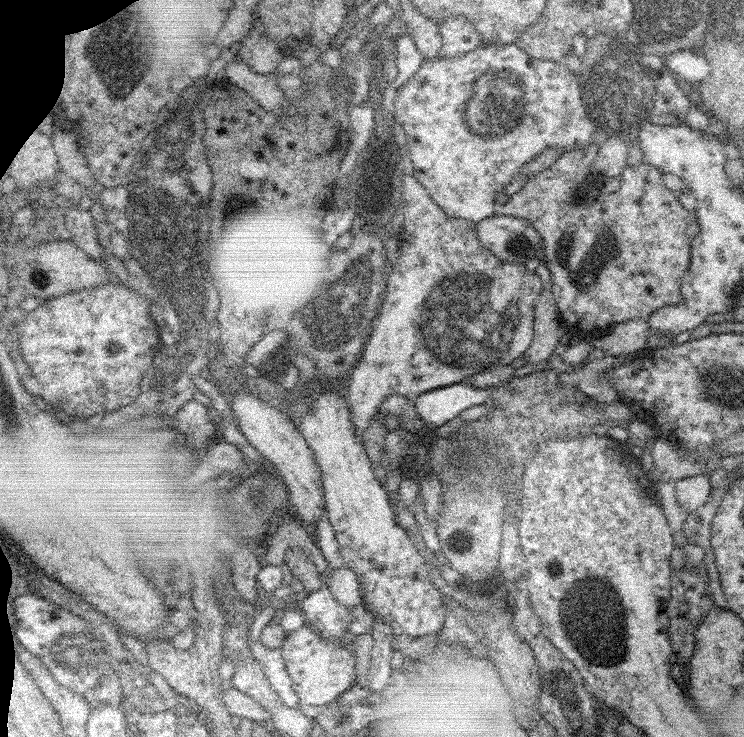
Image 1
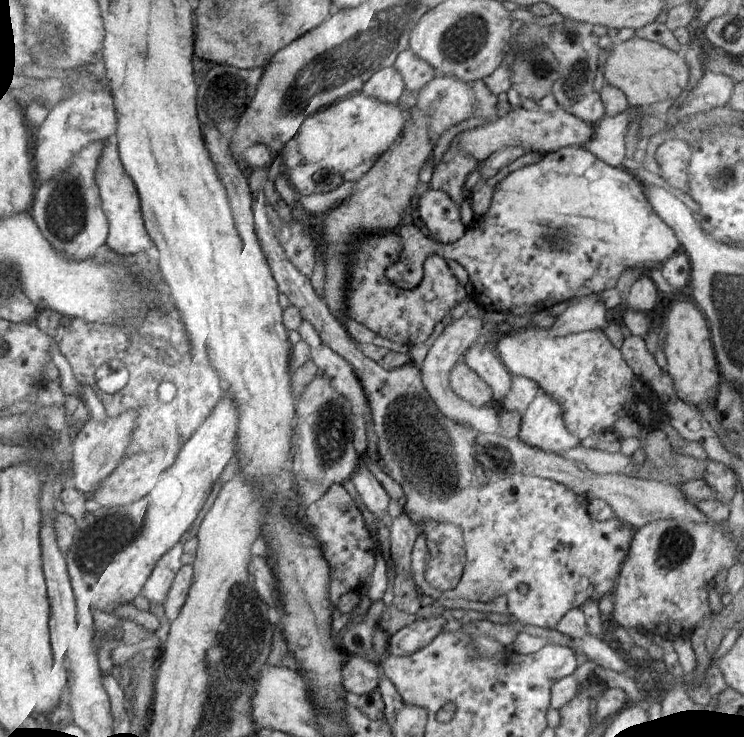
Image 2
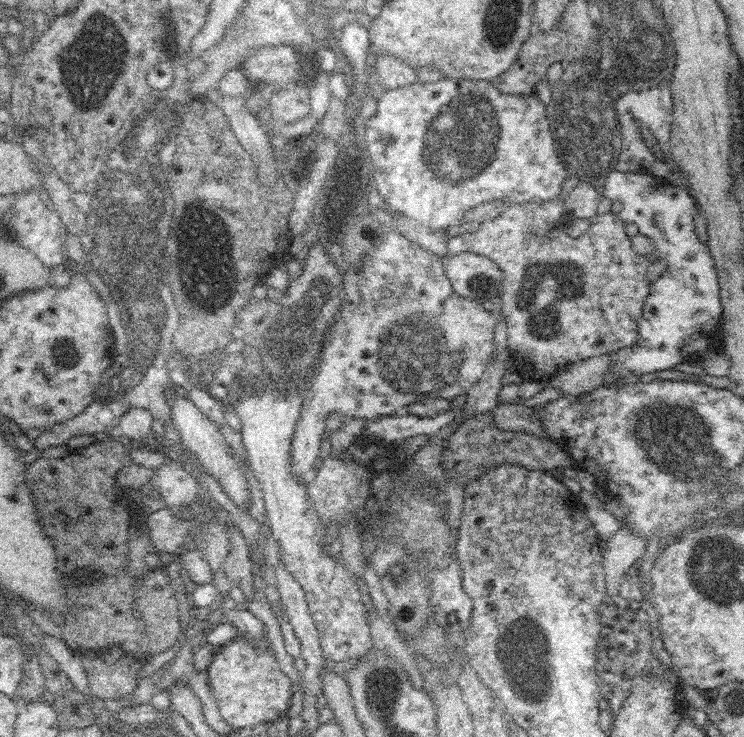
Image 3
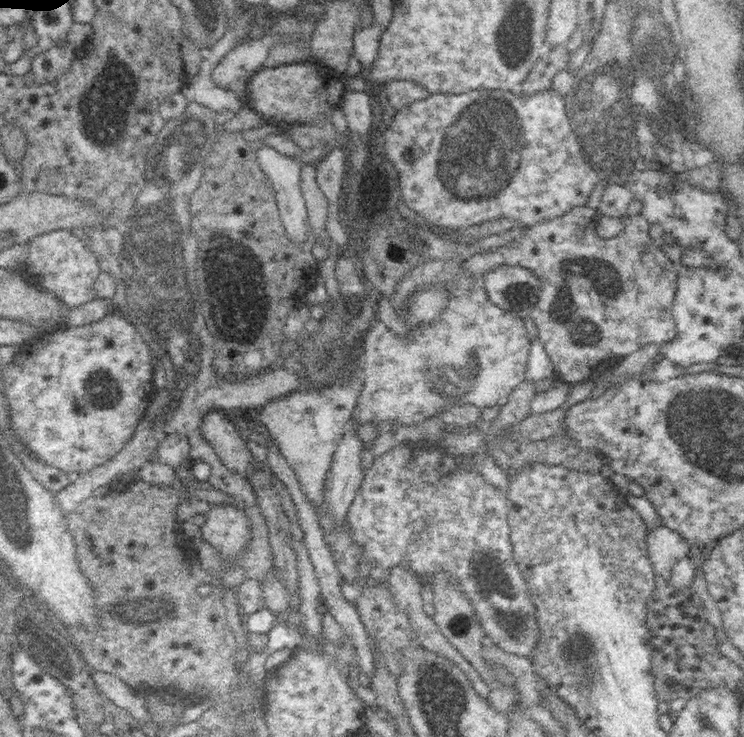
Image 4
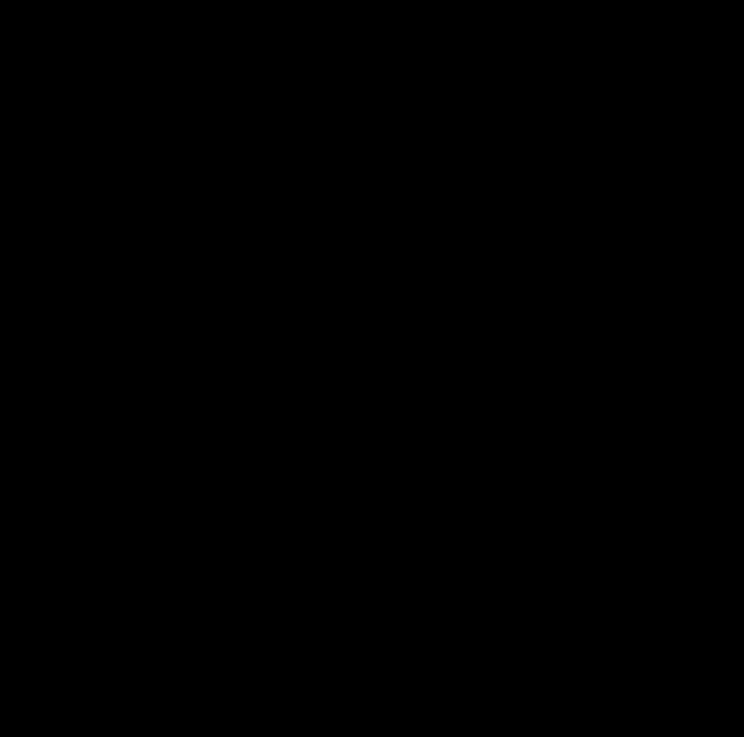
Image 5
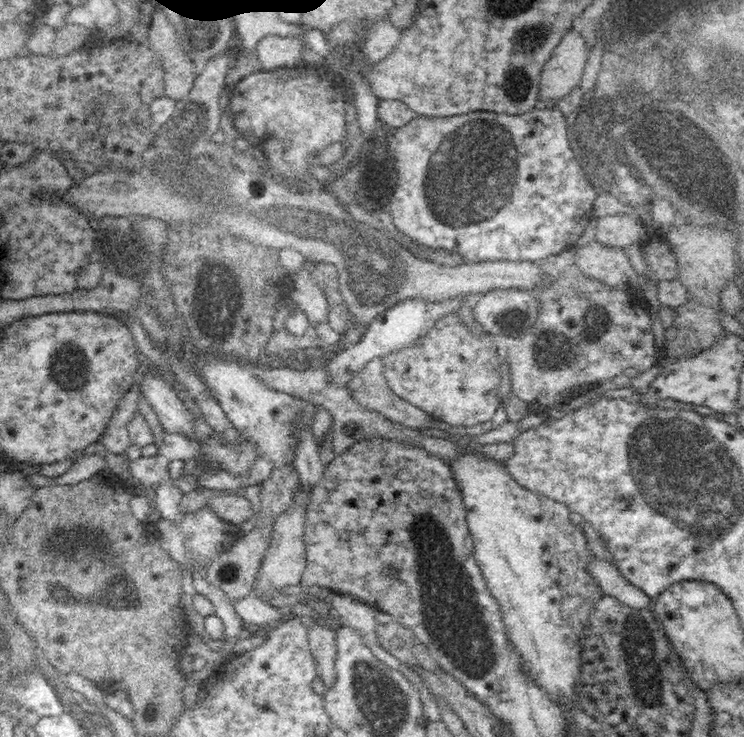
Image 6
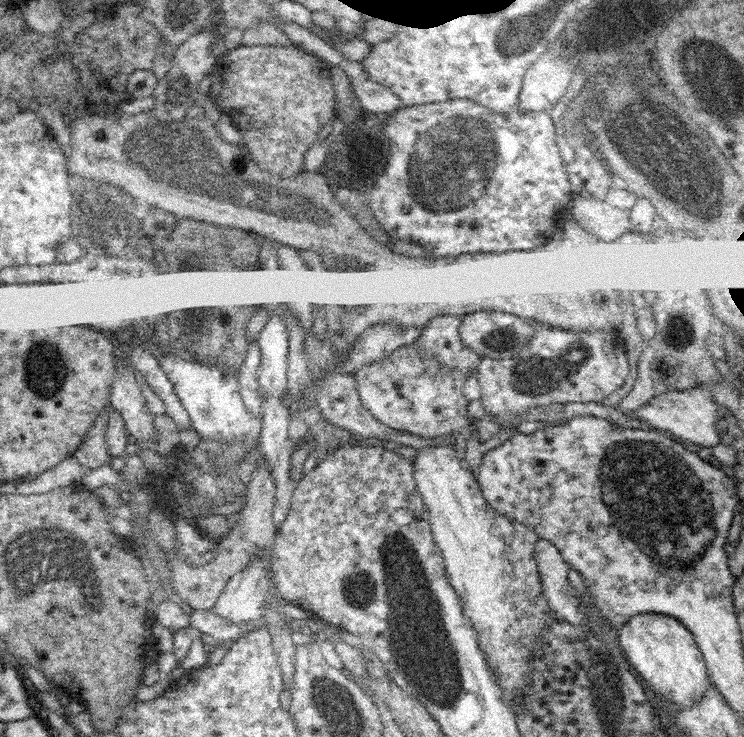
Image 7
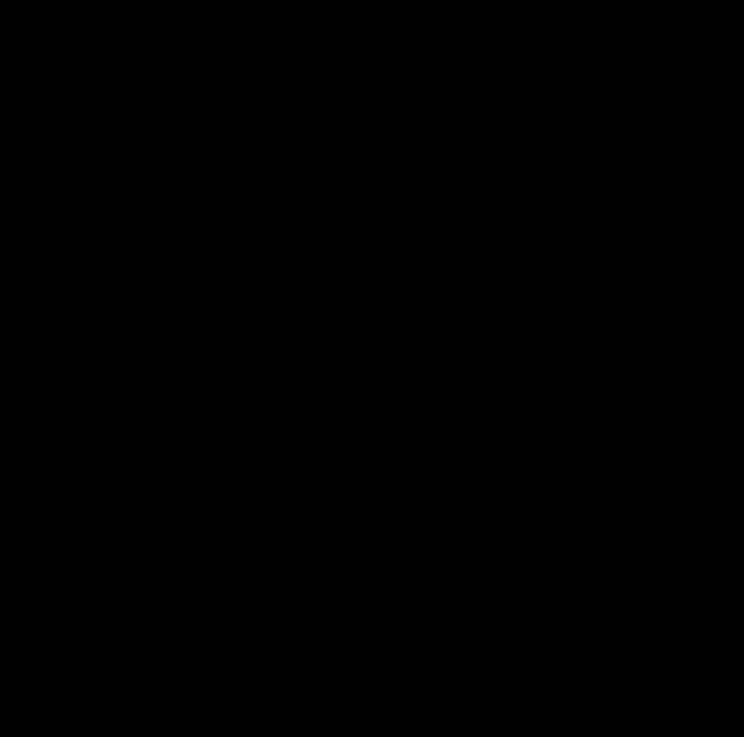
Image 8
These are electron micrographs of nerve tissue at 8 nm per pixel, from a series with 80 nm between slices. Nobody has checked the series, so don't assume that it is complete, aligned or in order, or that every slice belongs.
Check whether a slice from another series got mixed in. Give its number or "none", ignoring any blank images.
2

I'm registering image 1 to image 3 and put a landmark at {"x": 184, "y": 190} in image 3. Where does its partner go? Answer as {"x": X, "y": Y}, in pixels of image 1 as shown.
{"x": 220, "y": 175}

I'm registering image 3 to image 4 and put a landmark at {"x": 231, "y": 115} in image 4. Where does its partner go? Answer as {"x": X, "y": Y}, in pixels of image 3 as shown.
{"x": 213, "y": 87}

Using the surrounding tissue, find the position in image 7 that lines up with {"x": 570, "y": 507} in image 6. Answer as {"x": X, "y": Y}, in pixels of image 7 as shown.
{"x": 541, "y": 529}

